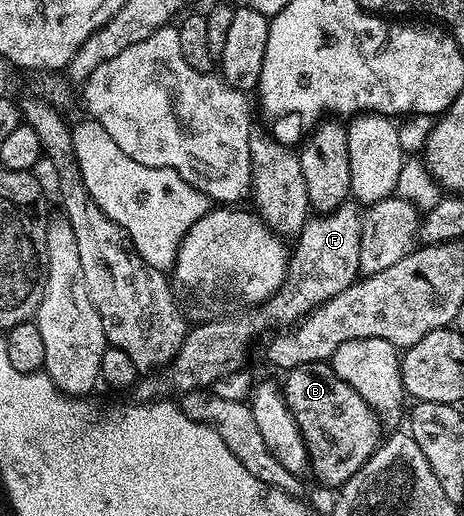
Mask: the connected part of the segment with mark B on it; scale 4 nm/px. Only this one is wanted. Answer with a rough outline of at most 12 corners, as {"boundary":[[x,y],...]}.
{"boundary":[[326,361],[281,392],[310,472],[343,485],[379,448],[379,416]]}

